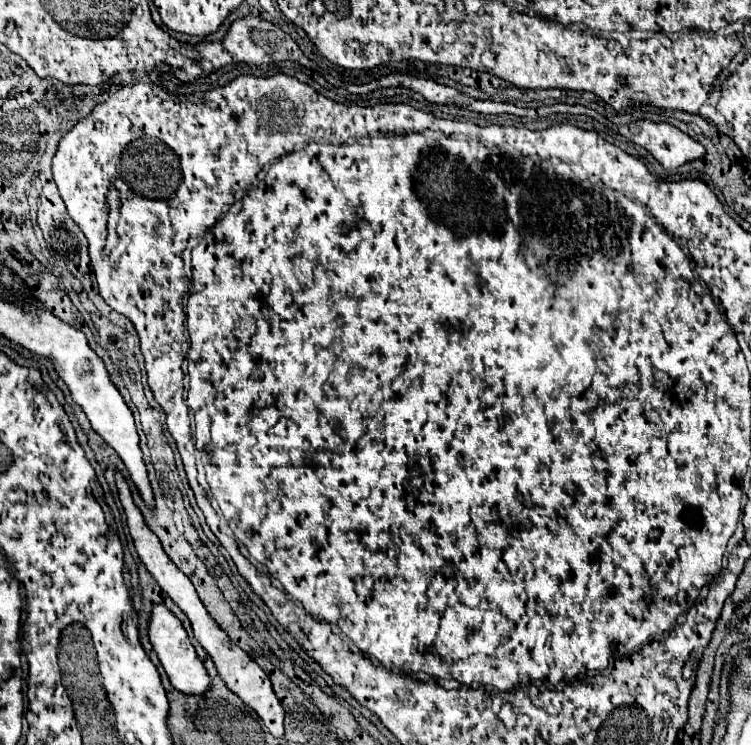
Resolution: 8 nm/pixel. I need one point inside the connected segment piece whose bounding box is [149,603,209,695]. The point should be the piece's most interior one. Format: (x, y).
(186, 673)

